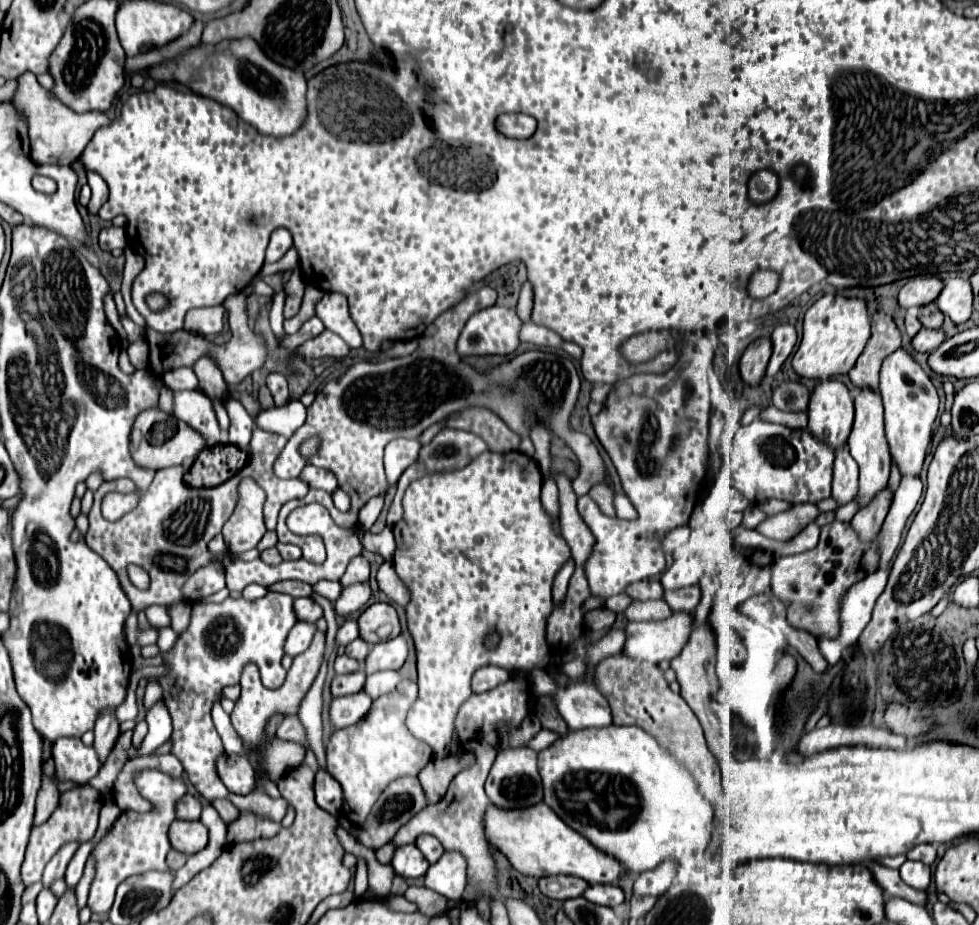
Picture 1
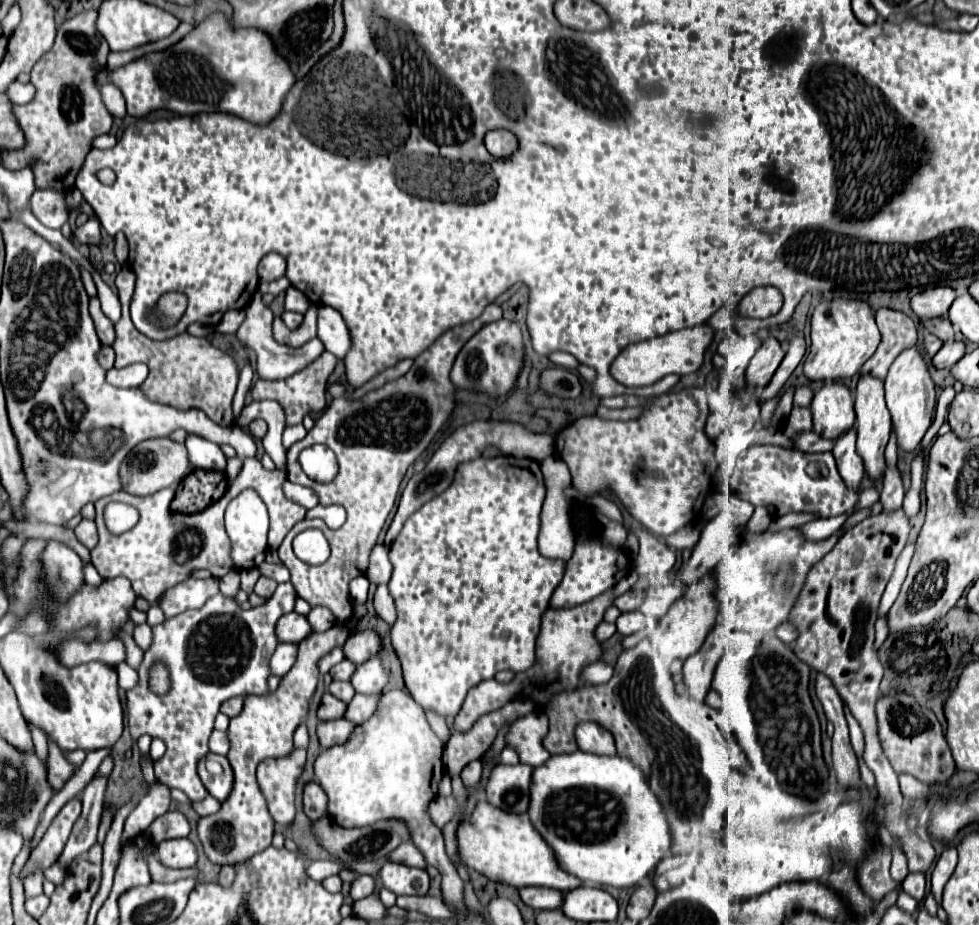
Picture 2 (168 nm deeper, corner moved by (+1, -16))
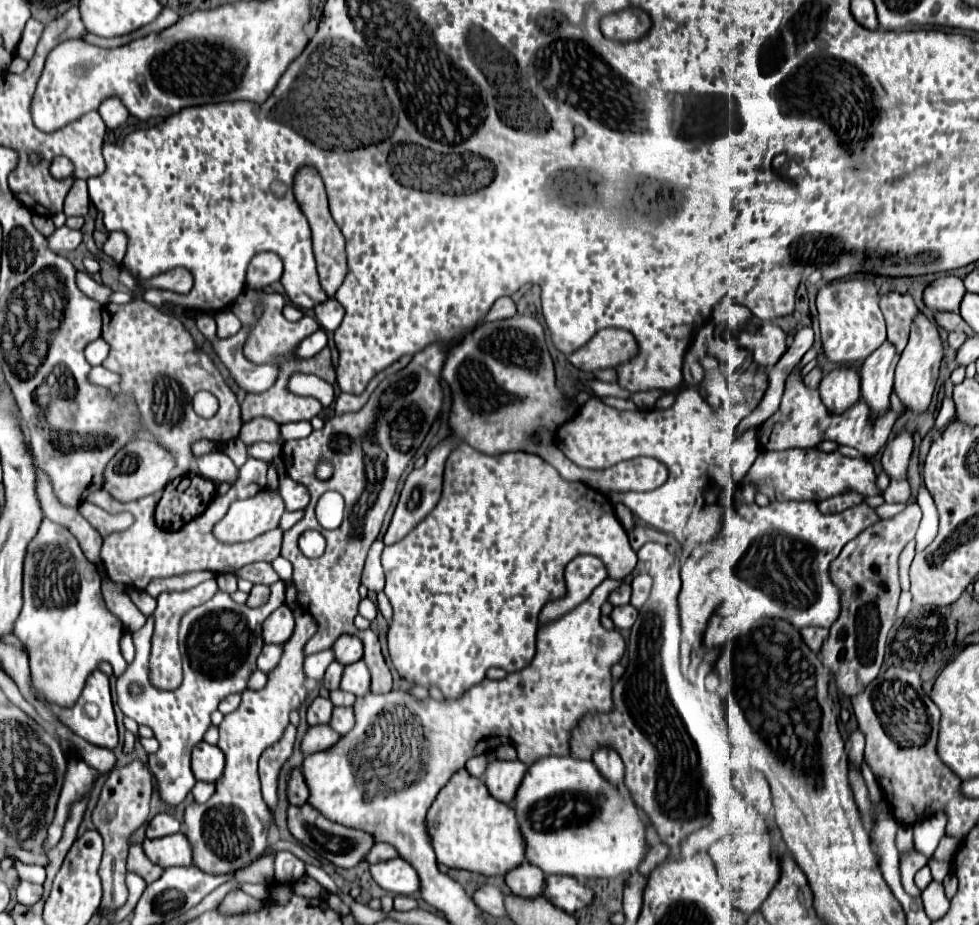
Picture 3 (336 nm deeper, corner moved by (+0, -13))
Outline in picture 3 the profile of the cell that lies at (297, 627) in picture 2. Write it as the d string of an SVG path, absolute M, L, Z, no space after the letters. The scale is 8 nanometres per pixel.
M281 605L263 623L263 641L283 645L283 641L287 641L291 637L293 627L295 627L295 621L293 621L293 615L291 615L289 607Z

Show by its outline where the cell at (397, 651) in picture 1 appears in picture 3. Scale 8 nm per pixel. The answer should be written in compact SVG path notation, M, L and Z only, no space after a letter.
M357 661L357 663L351 663L345 667L339 689L349 691L355 697L363 697L369 693L369 681L371 681L371 677L369 677L367 665L363 661Z

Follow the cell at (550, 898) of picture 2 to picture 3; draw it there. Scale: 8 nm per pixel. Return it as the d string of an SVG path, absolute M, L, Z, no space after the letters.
M521 865L519 869L511 869L505 877L507 887L521 897L539 897L545 887L545 873L535 865Z

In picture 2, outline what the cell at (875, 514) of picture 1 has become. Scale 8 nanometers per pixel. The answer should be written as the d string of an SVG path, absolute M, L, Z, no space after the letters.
M888 468L884 476L884 488L880 492L880 504L884 508L882 512L894 512L894 508L900 508L902 498L904 498L904 486L902 486L900 472Z

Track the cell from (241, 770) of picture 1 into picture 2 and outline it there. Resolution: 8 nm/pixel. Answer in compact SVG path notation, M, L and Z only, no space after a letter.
M208 756L202 760L202 764L198 764L198 774L200 774L206 790L210 792L210 796L214 796L218 802L226 802L226 798L230 796L230 792L234 788L234 774L232 774L232 768L226 758L218 758L218 760L222 766L222 774L212 774L208 770Z

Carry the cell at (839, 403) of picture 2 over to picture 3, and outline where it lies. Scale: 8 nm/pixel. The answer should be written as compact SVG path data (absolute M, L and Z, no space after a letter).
M839 367L827 373L819 385L821 399L833 413L843 413L855 399L861 397L859 393L859 373L853 367Z

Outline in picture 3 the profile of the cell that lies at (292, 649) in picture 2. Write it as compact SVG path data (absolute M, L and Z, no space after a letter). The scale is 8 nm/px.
M265 645L259 659L257 659L257 669L263 673L269 673L281 659L283 647L281 645Z

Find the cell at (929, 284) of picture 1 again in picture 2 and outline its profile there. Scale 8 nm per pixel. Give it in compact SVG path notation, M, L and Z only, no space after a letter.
M940 284L938 288L930 288L930 290L916 294L910 300L910 308L924 322L924 320L944 316L948 312L950 304L954 302L954 298L956 298L956 292L952 288L948 288L947 285Z

